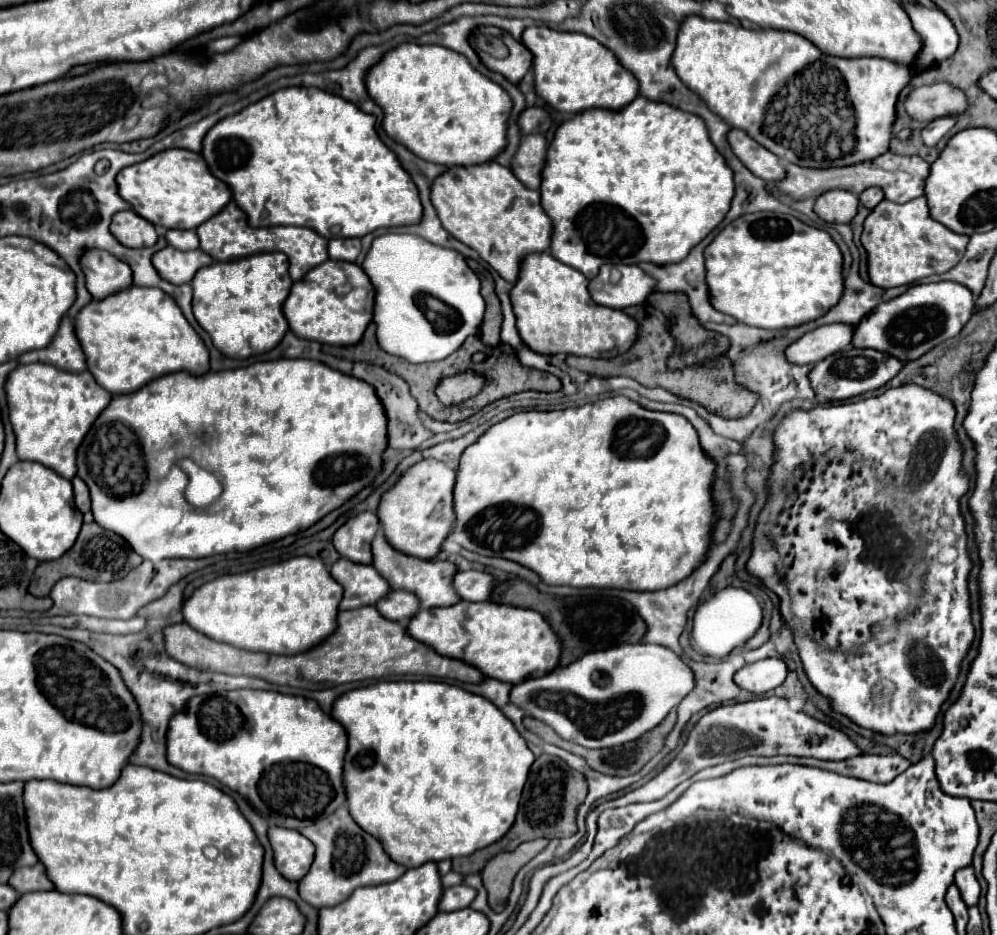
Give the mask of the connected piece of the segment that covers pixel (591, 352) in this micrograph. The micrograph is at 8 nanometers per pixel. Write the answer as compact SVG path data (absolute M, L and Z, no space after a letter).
M547 252L527 256L521 262L521 276L511 290L517 316L517 330L523 342L539 354L571 354L609 358L625 354L639 340L639 324L623 310L599 306L587 292L589 280L575 268L555 260Z

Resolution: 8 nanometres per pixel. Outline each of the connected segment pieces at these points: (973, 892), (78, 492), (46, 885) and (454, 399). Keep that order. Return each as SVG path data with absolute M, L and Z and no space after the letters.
M963 868L961 872L957 872L955 884L957 884L957 888L959 888L959 892L961 892L967 906L977 906L979 904L981 888L979 888L979 882L973 874L973 868Z
M75 476L73 480L73 490L75 490L75 504L77 504L77 508L85 514L85 512L89 512L91 510L91 498L89 498L89 488L87 488L87 484L79 478L79 476Z
M35 864L33 868L19 868L17 872L13 872L9 884L11 884L19 894L39 892L39 890L55 890L55 886L53 886L53 882L49 880L43 864Z
M459 372L455 376L447 376L437 386L437 398L445 406L459 404L467 398L477 396L477 392L483 388L483 382L485 378L477 372Z

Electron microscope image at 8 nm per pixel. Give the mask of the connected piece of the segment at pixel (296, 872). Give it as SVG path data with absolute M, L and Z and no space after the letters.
M279 826L269 828L269 840L275 852L277 870L287 880L299 882L309 872L309 866L315 856L315 844L301 832Z

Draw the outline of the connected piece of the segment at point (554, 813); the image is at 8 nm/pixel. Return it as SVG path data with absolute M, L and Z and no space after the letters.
M539 756L533 762L533 768L529 772L529 780L525 784L521 804L519 804L519 814L511 830L495 844L477 850L473 856L465 858L453 858L453 870L467 876L481 872L485 864L497 856L499 852L509 852L517 848L517 844L523 844L525 840L537 840L537 838L569 838L577 832L577 808L585 802L587 796L587 780L581 772L569 768L561 758L557 756Z

